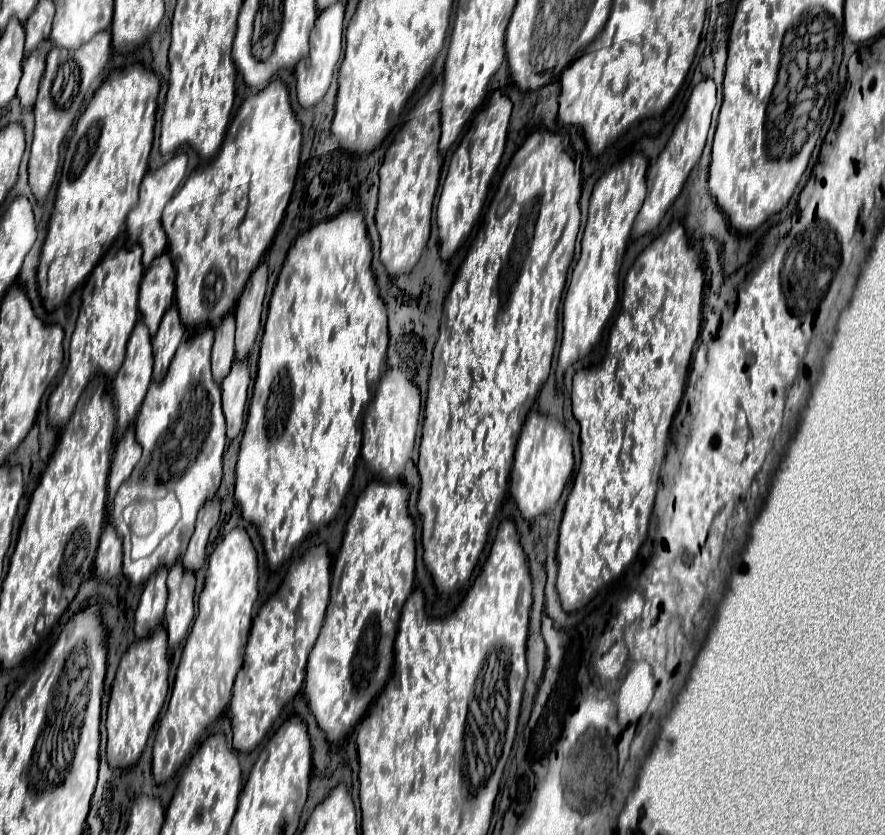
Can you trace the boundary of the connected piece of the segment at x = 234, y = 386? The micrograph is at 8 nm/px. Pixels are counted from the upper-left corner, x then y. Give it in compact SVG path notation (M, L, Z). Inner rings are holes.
M233 362L229 376L221 384L223 390L223 412L227 418L227 438L233 440L243 428L247 390L249 390L249 368L247 362Z

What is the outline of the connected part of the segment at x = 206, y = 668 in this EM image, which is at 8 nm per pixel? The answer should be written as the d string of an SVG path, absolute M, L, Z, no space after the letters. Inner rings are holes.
M233 528L209 556L205 588L199 596L199 612L181 654L173 694L153 746L153 776L157 784L167 782L189 758L191 748L201 742L207 726L227 708L237 670L243 664L253 604L257 600L257 552L243 528Z

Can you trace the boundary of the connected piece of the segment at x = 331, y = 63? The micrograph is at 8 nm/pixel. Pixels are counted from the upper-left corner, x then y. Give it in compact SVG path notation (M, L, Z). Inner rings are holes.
M327 8L319 14L315 28L311 32L309 44L311 44L311 54L301 58L297 68L295 68L295 78L297 78L297 98L303 108L313 108L319 104L329 90L329 84L333 80L333 70L341 58L341 40L343 40L343 14L337 14L335 8Z

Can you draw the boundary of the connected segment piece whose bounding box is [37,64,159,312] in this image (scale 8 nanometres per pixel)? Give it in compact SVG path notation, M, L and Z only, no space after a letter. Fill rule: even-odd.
M135 64L109 74L87 104L89 114L85 118L97 118L97 126L101 126L97 150L89 154L89 162L81 166L81 174L61 174L55 210L37 268L39 294L49 312L61 306L93 272L105 250L109 250L125 228L129 210L137 206L139 184L147 172L153 144L157 94L159 76L143 64Z

